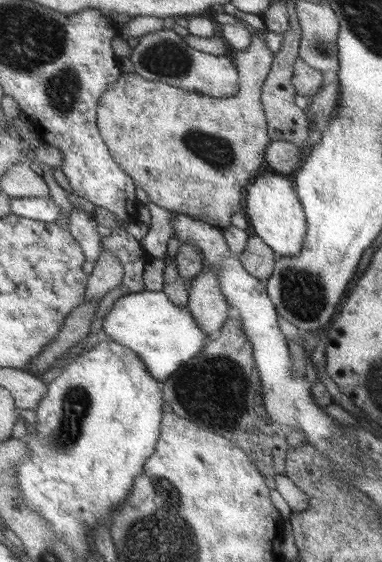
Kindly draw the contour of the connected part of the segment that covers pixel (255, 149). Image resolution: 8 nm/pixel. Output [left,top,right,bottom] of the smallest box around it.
[98,27,274,228]

